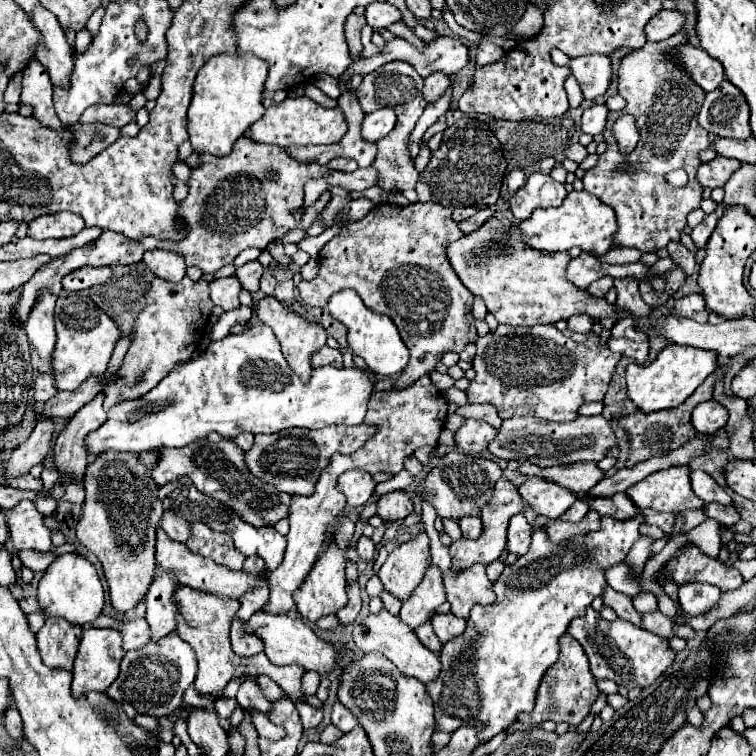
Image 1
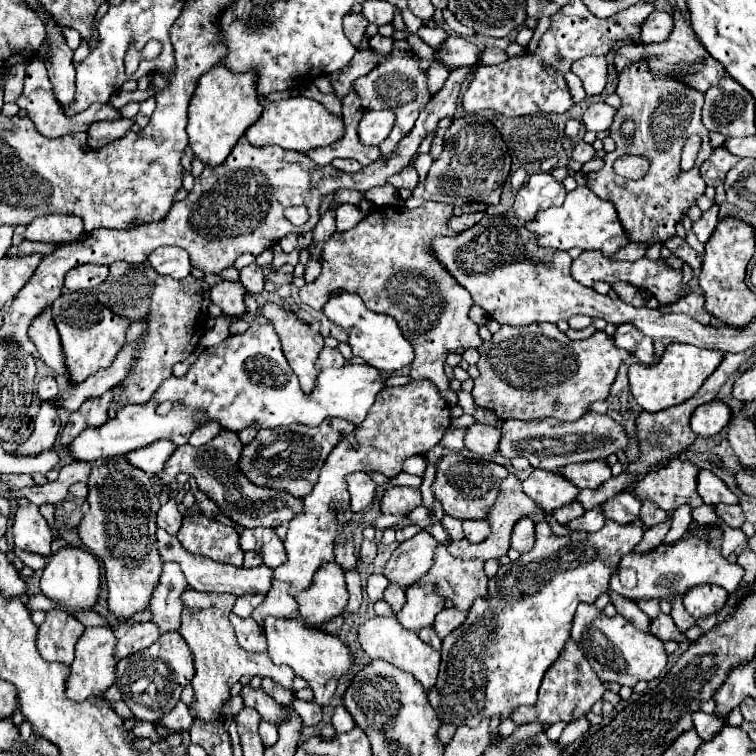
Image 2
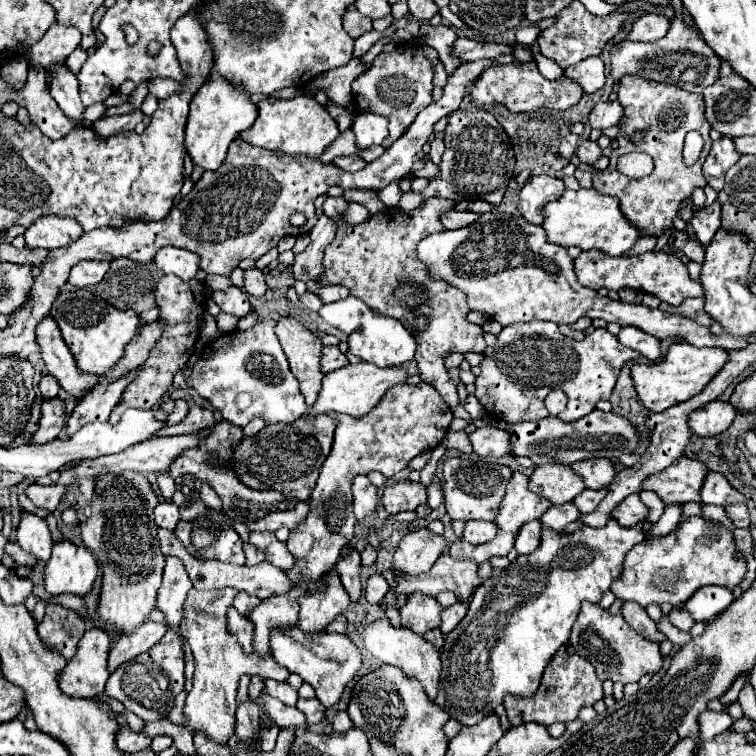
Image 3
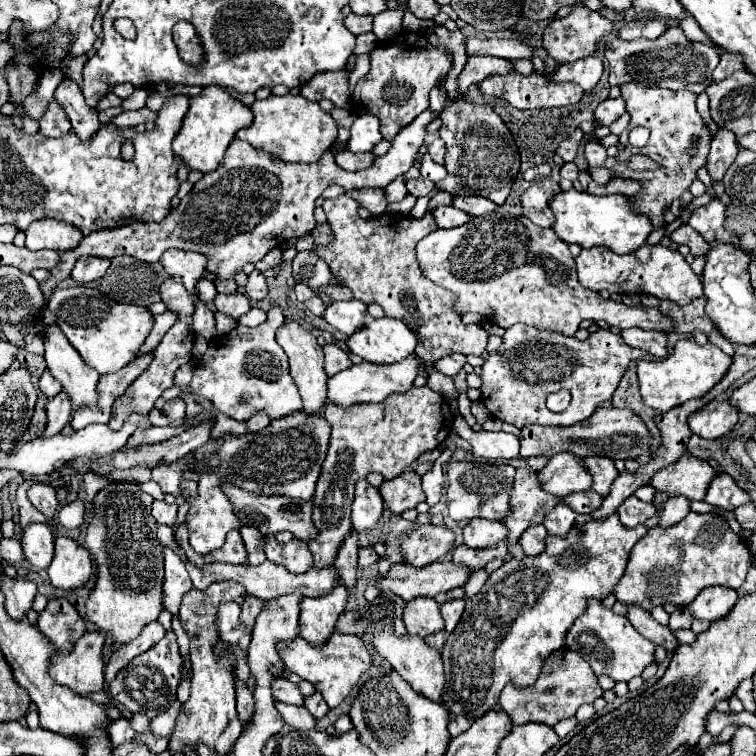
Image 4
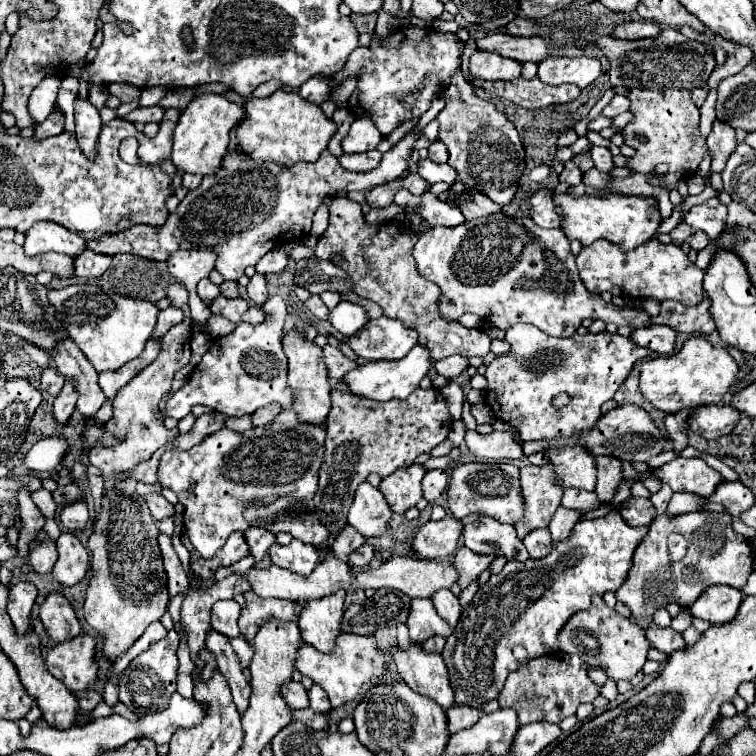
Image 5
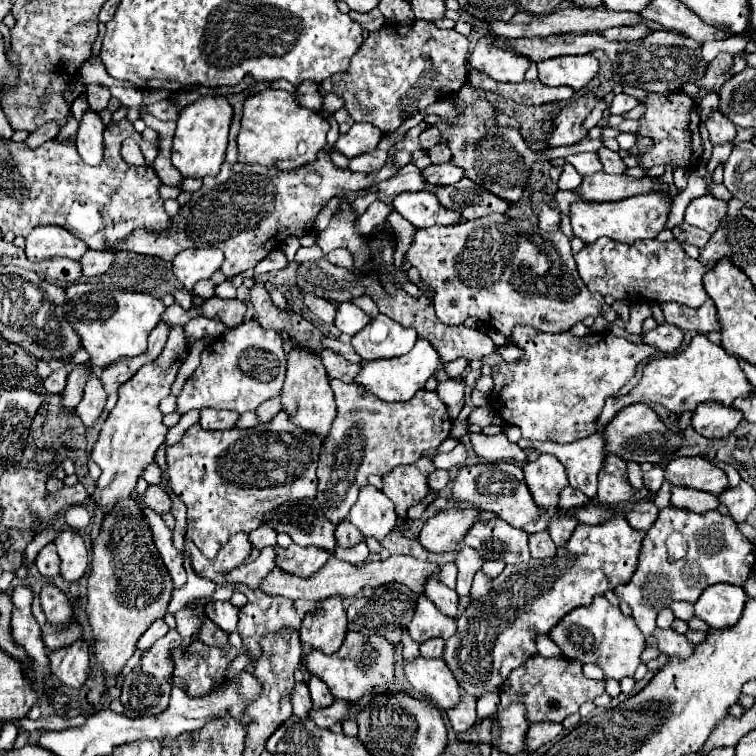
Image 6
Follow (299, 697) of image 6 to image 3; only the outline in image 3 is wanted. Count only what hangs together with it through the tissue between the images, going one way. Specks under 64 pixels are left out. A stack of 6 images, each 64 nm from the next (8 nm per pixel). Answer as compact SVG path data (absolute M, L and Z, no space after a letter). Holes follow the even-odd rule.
M264 680L264 692L278 698L286 706L296 706L298 702L298 692L286 684L286 682L276 682L276 680Z

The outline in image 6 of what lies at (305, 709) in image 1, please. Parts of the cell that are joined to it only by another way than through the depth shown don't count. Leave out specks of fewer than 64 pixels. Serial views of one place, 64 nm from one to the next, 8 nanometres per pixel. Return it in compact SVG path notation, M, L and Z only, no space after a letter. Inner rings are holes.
M312 676L312 680L308 682L308 688L310 688L314 708L326 708L326 706L330 706L334 702L332 694L328 692L328 686L322 684L322 680L318 680L316 676Z

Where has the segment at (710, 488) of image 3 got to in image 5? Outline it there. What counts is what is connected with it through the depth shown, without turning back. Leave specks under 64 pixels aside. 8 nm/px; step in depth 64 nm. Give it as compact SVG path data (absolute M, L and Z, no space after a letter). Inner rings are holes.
M722 480L716 488L716 492L708 498L708 502L722 504L724 510L732 516L740 516L744 510L748 510L754 504L754 494L750 488L740 484L738 480Z

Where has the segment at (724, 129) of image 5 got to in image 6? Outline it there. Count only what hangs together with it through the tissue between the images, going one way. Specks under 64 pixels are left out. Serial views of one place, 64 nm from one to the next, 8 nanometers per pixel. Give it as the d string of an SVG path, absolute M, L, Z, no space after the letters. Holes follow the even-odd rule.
M718 110L710 114L710 118L706 120L706 128L710 132L710 142L714 146L724 144L724 142L734 142L736 138L736 126L728 122L726 116L722 116Z

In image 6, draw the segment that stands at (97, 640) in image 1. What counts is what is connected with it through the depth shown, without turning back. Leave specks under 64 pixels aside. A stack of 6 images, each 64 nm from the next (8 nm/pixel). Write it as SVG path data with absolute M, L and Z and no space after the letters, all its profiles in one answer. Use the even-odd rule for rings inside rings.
M80 638L70 646L50 652L52 676L70 688L82 688L90 676L90 646Z

